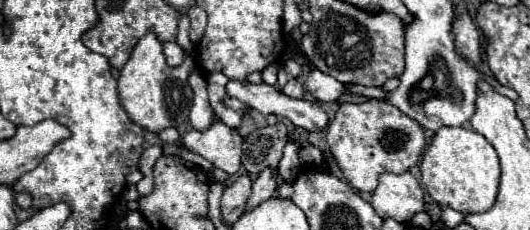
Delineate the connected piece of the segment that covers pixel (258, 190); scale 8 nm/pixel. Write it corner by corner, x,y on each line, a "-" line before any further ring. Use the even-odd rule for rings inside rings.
271,167
263,169
263,171
257,175
257,179
253,181
251,195
249,195
249,199
247,199
245,213
253,211
259,203
263,203
263,201
267,201
267,199
271,199
271,197
275,195
275,187
277,187
275,177
277,177
277,169
271,169

